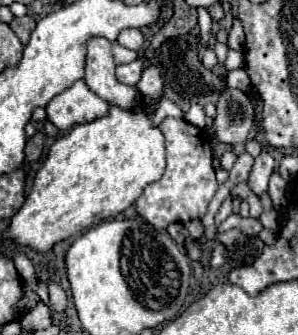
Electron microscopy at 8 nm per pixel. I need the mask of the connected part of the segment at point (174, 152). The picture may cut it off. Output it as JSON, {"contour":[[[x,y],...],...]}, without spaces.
{"contour":[[[166,117],[160,123],[166,137],[166,171],[160,181],[148,185],[136,201],[136,211],[154,227],[166,229],[170,223],[188,223],[206,215],[208,203],[218,191],[218,183],[212,167],[210,141],[196,141],[196,127],[184,119]]]}

